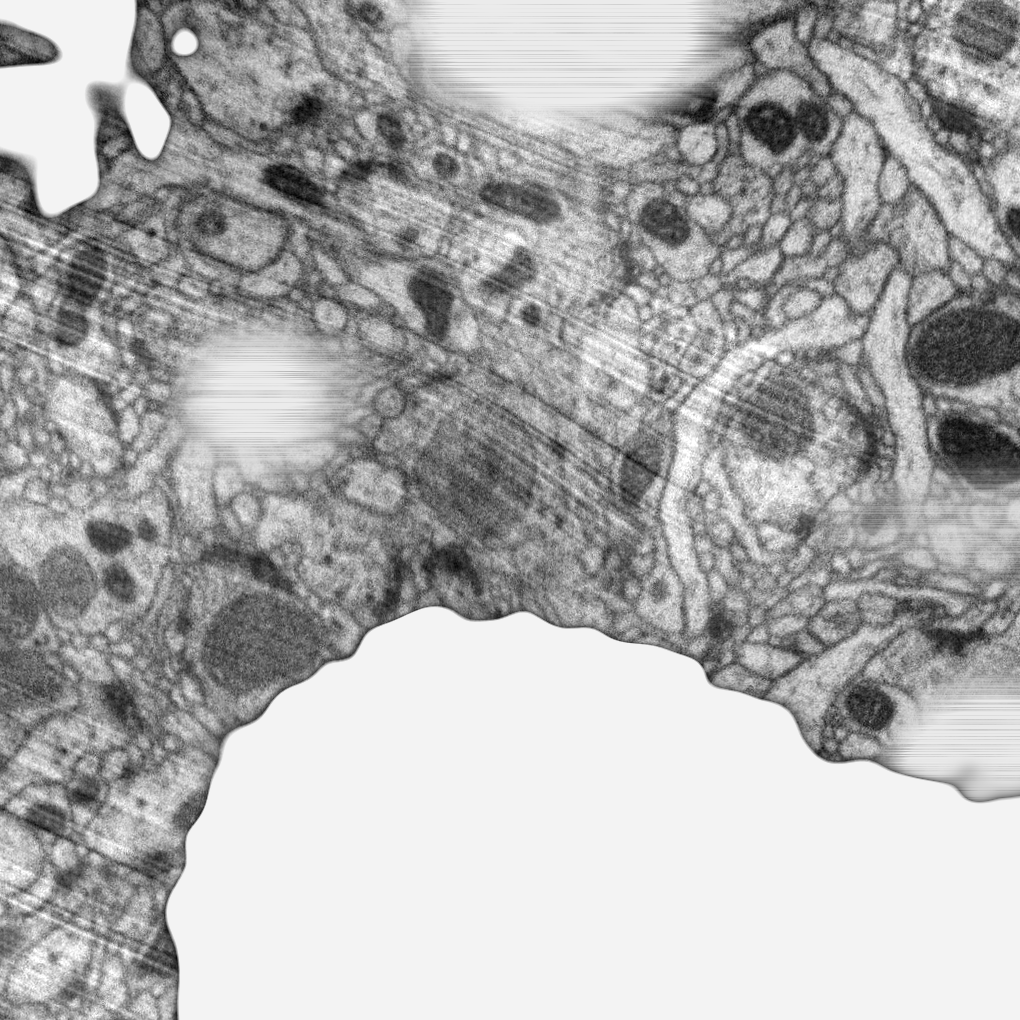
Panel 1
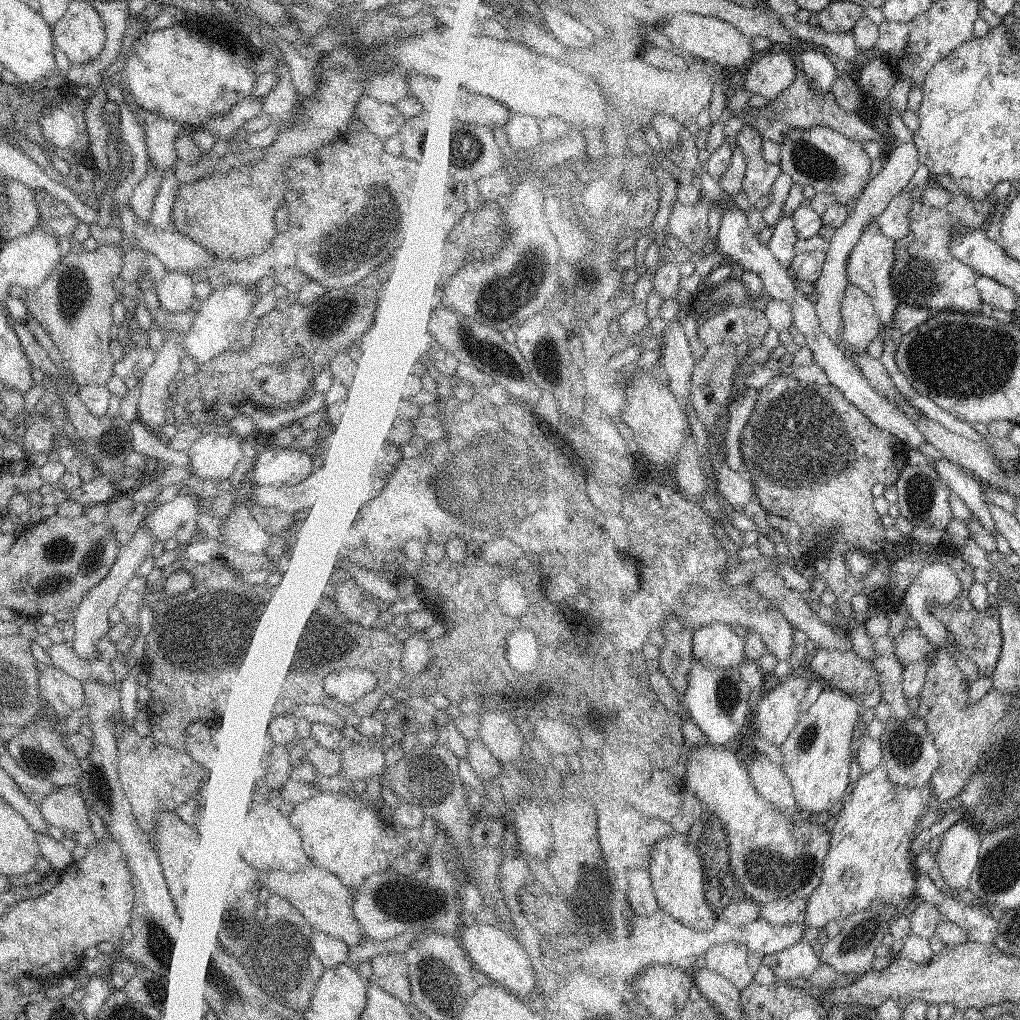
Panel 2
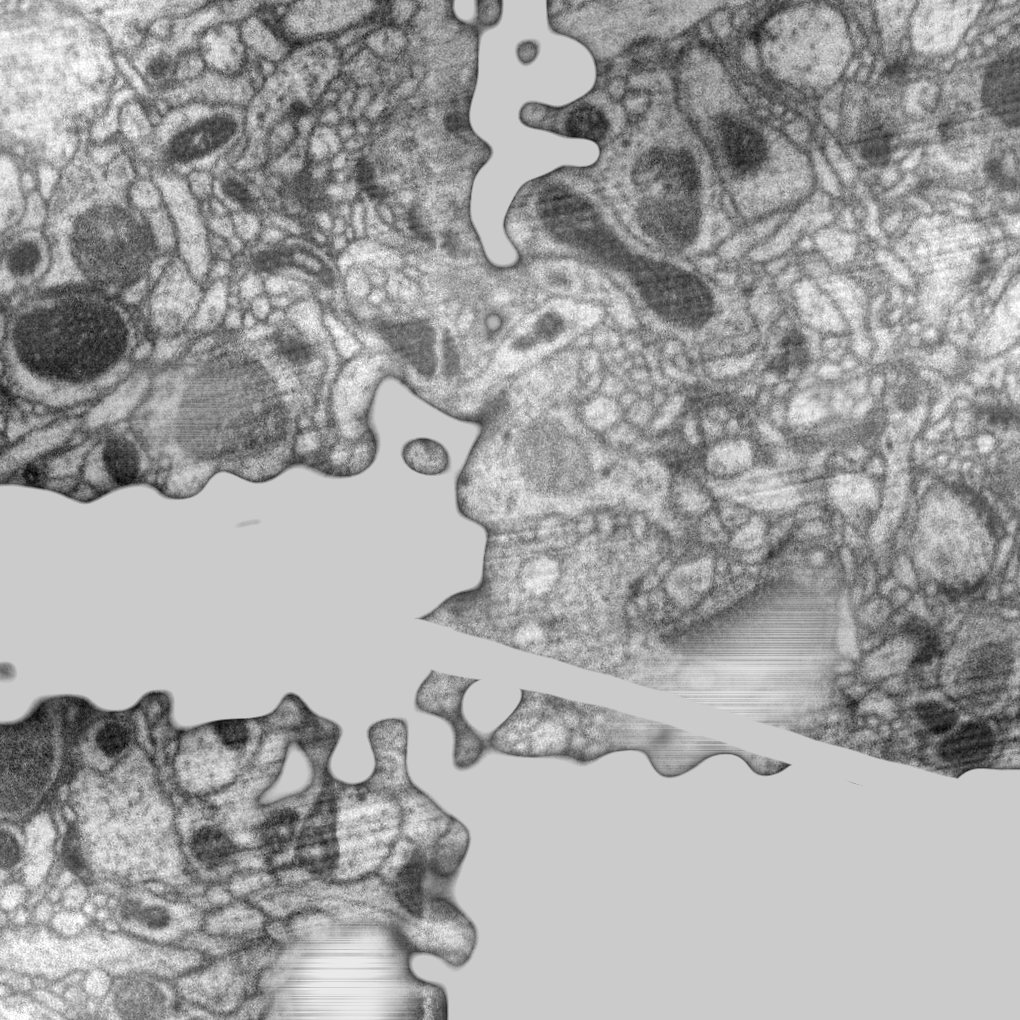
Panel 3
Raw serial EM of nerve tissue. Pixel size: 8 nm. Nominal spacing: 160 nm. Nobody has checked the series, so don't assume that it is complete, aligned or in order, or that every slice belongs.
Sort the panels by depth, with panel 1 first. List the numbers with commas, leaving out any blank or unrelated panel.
1, 2, 3

